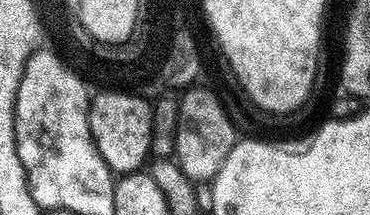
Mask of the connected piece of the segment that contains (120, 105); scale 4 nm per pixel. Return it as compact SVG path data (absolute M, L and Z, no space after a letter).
M105 88L91 98L89 112L89 132L97 144L97 152L105 164L116 175L133 174L140 169L143 161L151 154L151 133L153 132L152 103L146 102L139 94L126 94L121 88Z

